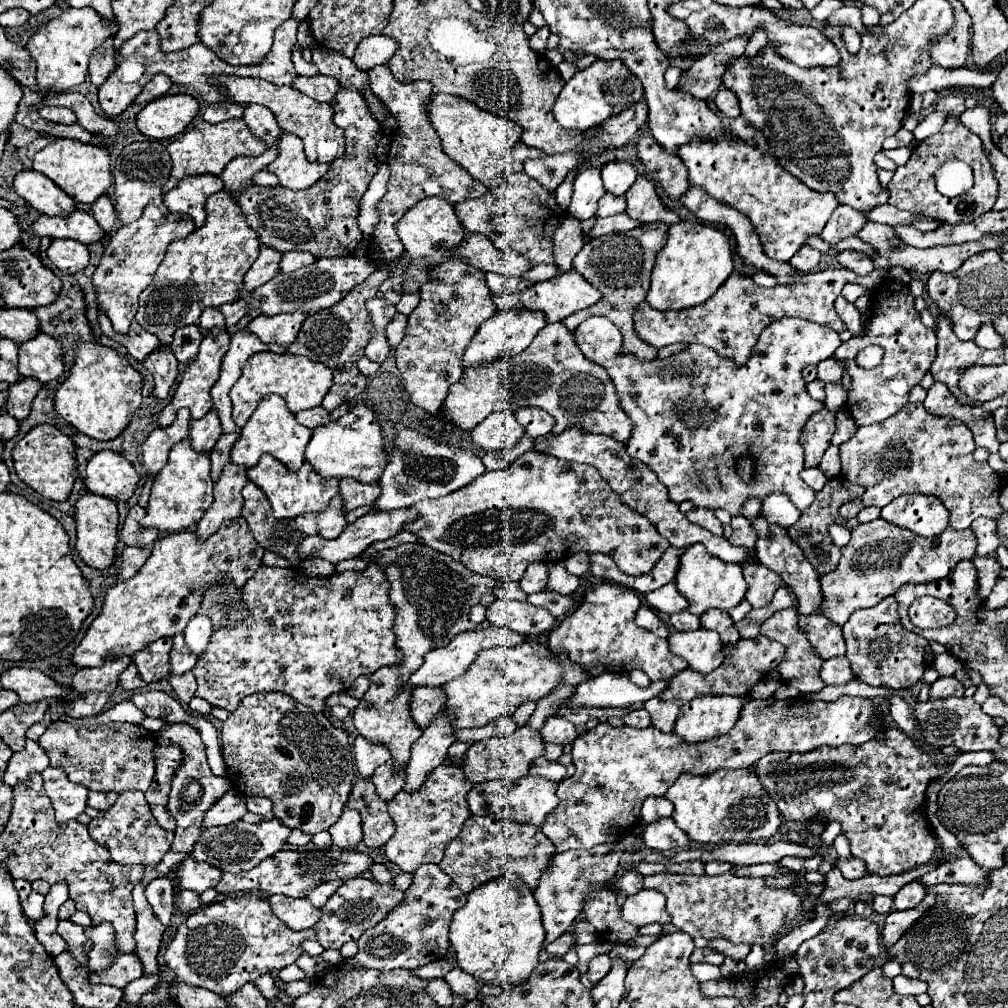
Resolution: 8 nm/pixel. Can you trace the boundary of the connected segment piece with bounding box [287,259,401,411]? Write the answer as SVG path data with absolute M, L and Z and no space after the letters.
M401 259L381 265L377 267L361 285L357 285L347 299L341 299L339 303L335 303L335 307L317 311L313 315L309 315L297 335L297 339L289 345L287 353L295 353L295 355L305 355L309 359L321 361L325 363L331 371L333 371L333 387L329 389L329 395L323 399L323 407L327 411L333 411L337 405L341 405L343 401L353 401L367 383L367 377L359 373L357 369L357 361L365 355L365 345L371 339L371 321L367 325L367 299L373 299L381 287L381 283L385 279L389 279L389 275L393 273L393 269L399 265Z

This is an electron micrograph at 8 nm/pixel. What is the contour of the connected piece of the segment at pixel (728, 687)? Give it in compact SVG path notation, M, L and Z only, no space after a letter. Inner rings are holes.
M759 635L755 639L741 639L737 643L737 647L731 649L731 655L725 657L723 665L707 675L697 673L693 669L679 671L679 675L675 675L669 681L667 691L663 691L663 695L657 695L655 699L649 699L645 703L645 709L651 715L653 727L661 729L663 733L673 731L679 709L699 695L747 695L769 671L777 669L777 665L783 661L783 657L785 657L785 647L781 643Z

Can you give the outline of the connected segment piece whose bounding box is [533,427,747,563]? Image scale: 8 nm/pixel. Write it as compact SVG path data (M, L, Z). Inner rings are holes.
M569 427L567 431L561 431L559 435L551 433L551 435L537 437L533 441L533 447L547 453L547 455L557 457L557 459L587 463L587 465L597 467L601 477L623 499L623 503L627 503L629 507L633 507L641 515L645 515L673 547L689 547L689 545L701 543L701 545L707 547L707 551L711 555L715 555L723 561L743 563L747 559L747 551L743 547L735 547L725 537L715 537L707 529L701 529L701 527L689 523L689 519L679 511L679 505L671 503L671 499L667 495L667 487L663 487L663 483L659 483L657 475L645 463L639 463L637 459L631 459L627 455L625 443L619 443L617 439L611 439L609 435L593 435L593 433L579 431L579 427Z

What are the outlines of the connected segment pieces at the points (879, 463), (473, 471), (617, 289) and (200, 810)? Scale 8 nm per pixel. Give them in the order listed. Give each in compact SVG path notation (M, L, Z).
M909 403L901 411L897 411L893 417L885 419L883 423L875 423L869 427L859 427L857 433L841 445L841 473L857 485L863 485L867 491L863 497L845 503L839 513L843 517L857 517L857 513L863 507L875 505L875 507L885 507L891 503L895 497L903 493L925 493L925 495L935 495L943 501L943 505L951 513L951 527L953 529L967 529L977 517L989 517L989 519L999 519L1005 509L999 505L999 491L1003 485L1003 479L991 471L989 463L979 463L973 459L975 443L969 427L951 417L937 417L925 411L921 403Z
M403 429L397 435L389 465L381 475L381 495L373 505L375 509L381 509L381 511L411 507L421 499L437 499L437 497L449 495L469 485L483 473L485 473L485 467L481 459L471 451L465 451L461 447L447 445L447 443L437 443L415 429Z
M653 223L653 225L635 227L633 231L627 233L611 233L611 235L595 237L589 243L585 243L585 247L575 257L573 269L579 271L591 285L595 285L603 293L603 297L593 307L565 317L565 327L569 331L575 331L575 327L587 317L593 315L607 317L613 325L617 325L617 329L623 335L623 353L637 355L637 359L641 361L657 359L657 347L651 347L649 343L637 339L633 331L633 311L637 309L639 303L645 301L645 295L649 291L649 275L657 253L667 243L667 231L669 227L665 223Z
M167 723L157 735L155 741L159 745L179 745L185 753L185 761L183 767L175 773L173 785L171 785L171 795L169 795L169 811L177 821L177 831L175 831L175 839L171 845L171 851L177 853L185 853L189 855L189 851L193 849L197 837L203 831L203 815L207 811L207 807L211 807L211 803L217 803L229 789L231 783L225 777L215 777L207 765L207 755L205 755L205 745L199 737L199 731L193 729L187 723Z

